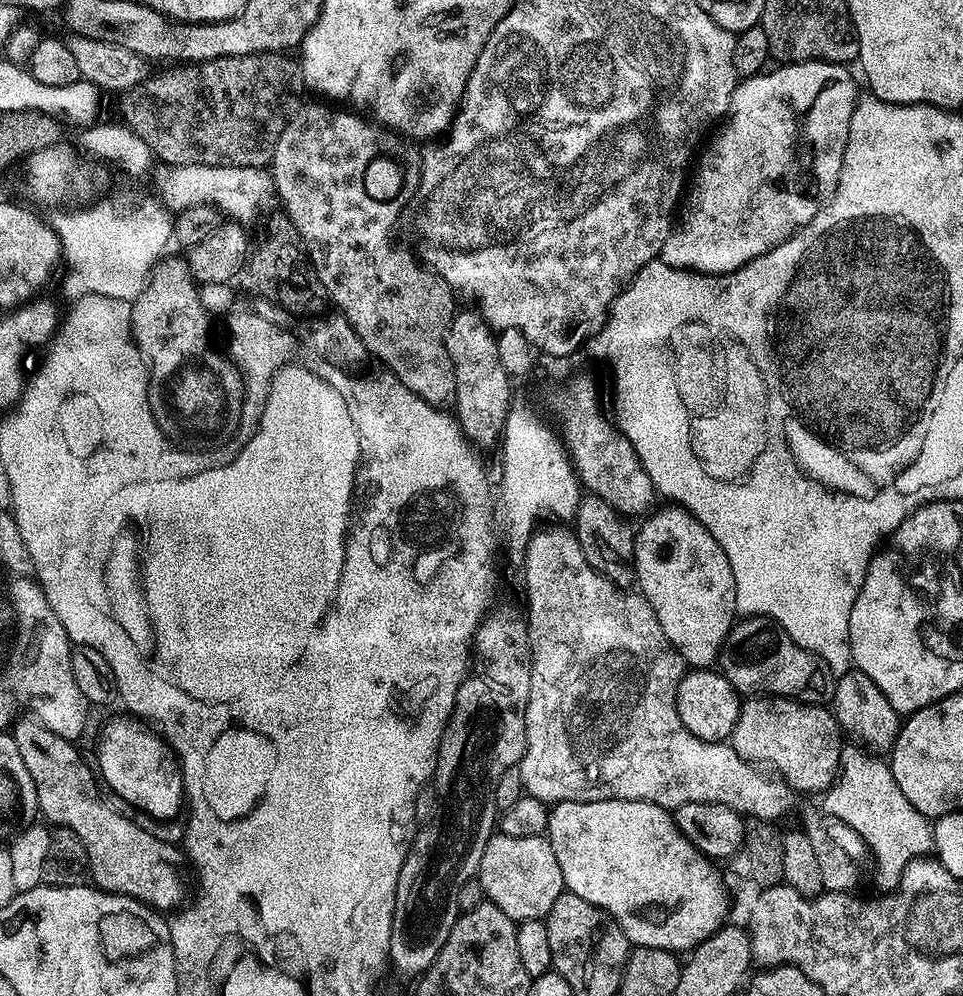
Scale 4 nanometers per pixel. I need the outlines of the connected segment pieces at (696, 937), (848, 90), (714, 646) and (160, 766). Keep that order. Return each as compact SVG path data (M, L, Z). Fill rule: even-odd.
M562 800L548 813L546 838L552 843L558 866L562 866L565 889L608 913L626 934L629 945L687 953L710 939L728 920L728 892L716 869L719 867L682 835L667 808L641 800L599 800L585 804Z
M807 60L801 64L781 63L774 68L761 75L741 79L737 83L727 117L722 124L724 132L718 133L712 141L709 139L708 149L699 153L700 165L696 168L696 177L693 180L691 177L687 185L686 195L678 212L678 223L664 240L659 259L665 264L682 268L685 272L698 272L710 276L721 277L729 272L736 272L754 258L777 248L782 241L789 240L798 229L805 228L814 218L814 214L818 214L818 210L822 210L822 206L836 193L838 178L842 174L842 158L846 154L846 142L850 134L850 118L854 114L858 99L856 84L848 73L849 69L843 64L828 64L825 60Z
M657 507L635 533L634 580L640 583L640 595L650 602L662 634L670 638L685 665L711 669L738 616L734 570L730 570L722 546L714 542L710 530L698 518L684 507L670 507L674 508Z
M124 715L106 721L96 740L95 767L99 779L106 788L108 783L107 791L112 791L117 801L129 804L137 813L145 812L156 820L168 820L179 814L180 804L182 808L186 800L179 759L159 731L153 730L143 719Z

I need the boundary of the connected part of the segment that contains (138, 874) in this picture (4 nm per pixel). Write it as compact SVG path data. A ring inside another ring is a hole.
M35 718L17 719L10 734L14 742L18 742L18 754L22 754L22 762L26 762L30 778L34 778L39 815L49 825L74 830L82 846L86 846L87 871L90 876L92 872L91 883L103 892L133 896L150 908L175 909L181 903L181 849L177 845L175 848L174 845L159 840L154 833L135 824L135 819L122 815L119 807L111 808L104 801L105 793L98 783L97 773L90 764L88 769L87 762L80 757L73 741L54 734L54 730L46 730L46 726L39 724Z

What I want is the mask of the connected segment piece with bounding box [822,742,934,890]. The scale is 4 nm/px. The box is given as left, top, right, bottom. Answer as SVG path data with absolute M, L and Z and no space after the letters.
M848 743L840 749L840 771L836 782L823 793L822 812L825 817L841 820L850 831L864 839L876 863L876 884L880 887L877 889L891 890L900 883L911 860L927 857L933 851L932 824L929 817L918 814L918 810L906 802L906 794L898 790L898 782L894 782L887 759L879 760L876 757L879 755Z

